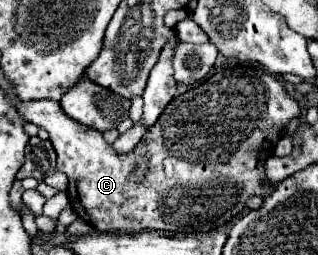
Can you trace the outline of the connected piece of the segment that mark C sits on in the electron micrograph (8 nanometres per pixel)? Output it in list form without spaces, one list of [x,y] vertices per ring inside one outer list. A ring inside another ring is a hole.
[[[238,64],[234,68],[218,70],[200,86],[176,96],[160,114],[158,122],[146,132],[140,144],[146,150],[144,154],[114,154],[112,144],[108,144],[98,130],[86,128],[80,122],[66,118],[66,112],[60,108],[60,102],[54,100],[22,102],[18,106],[28,122],[38,124],[50,134],[50,142],[58,154],[56,170],[68,176],[66,194],[74,212],[92,224],[98,232],[128,234],[142,230],[198,234],[228,224],[232,218],[242,214],[246,202],[252,196],[268,196],[274,192],[276,184],[270,184],[264,170],[266,160],[272,156],[274,146],[284,136],[288,122],[302,116],[300,104],[288,94],[284,84],[274,78],[274,74],[268,74],[268,70],[262,70],[258,64]],[[138,158],[148,158],[146,174],[140,180],[128,180],[130,170],[134,170],[138,164]]]

